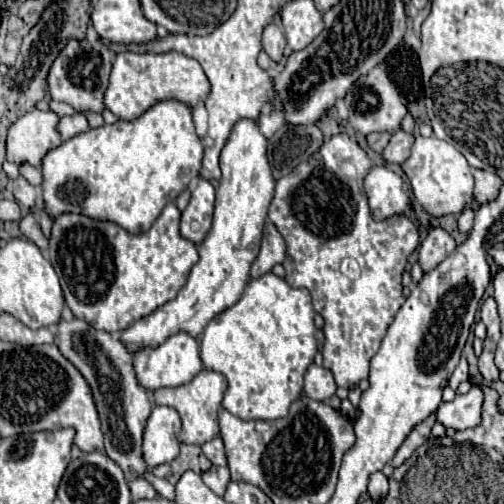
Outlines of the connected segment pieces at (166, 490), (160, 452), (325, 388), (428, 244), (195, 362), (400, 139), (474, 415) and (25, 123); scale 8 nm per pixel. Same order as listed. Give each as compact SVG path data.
M150 471L145 473L144 478L153 485L160 497L168 500L175 499L175 486L168 482L166 479L160 479L154 476Z
M157 405L151 409L143 435L143 455L149 469L169 463L179 455L179 431L181 419L173 407Z
M313 363L309 367L309 371L305 373L305 395L311 399L317 399L317 401L325 401L331 395L335 395L335 389L337 389L337 385L333 381L331 371Z
M433 227L419 247L419 265L421 265L423 273L433 271L447 255L451 255L455 251L455 247L457 245L455 245L453 237L445 229Z
M187 333L171 335L165 343L161 343L155 349L137 351L135 357L133 357L133 367L135 367L135 373L137 373L139 385L147 393L153 393L161 387L179 387L183 383L189 383L203 369L203 363L201 363L201 357L199 357L199 343L197 343L197 339L193 339Z
M397 131L391 141L387 143L387 147L381 151L381 157L391 163L391 165L401 165L407 155L411 153L411 143L413 143L413 135L405 133L405 131Z
M471 387L467 395L457 395L449 403L443 401L435 411L435 415L441 425L461 431L479 425L481 405L483 405L483 391L479 387Z
M31 109L9 129L7 159L17 165L21 161L29 161L31 165L39 167L45 153L63 143L57 131L57 123L57 113Z

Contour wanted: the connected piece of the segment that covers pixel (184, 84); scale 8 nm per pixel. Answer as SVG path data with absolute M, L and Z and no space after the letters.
M123 51L117 55L105 95L105 107L115 113L119 119L133 121L143 115L149 107L159 101L175 99L185 103L187 107L195 109L199 101L205 101L211 93L211 85L207 75L203 73L201 65L185 55L179 53L161 53L161 55L137 55L131 51Z

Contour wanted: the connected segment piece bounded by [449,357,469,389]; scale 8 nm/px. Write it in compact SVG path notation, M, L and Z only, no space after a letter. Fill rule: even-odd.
M461 357L457 369L453 371L453 375L451 375L451 379L449 379L449 387L451 387L451 389L457 389L457 385L459 385L461 381L469 381L469 369L467 369L467 359L465 359L465 357Z

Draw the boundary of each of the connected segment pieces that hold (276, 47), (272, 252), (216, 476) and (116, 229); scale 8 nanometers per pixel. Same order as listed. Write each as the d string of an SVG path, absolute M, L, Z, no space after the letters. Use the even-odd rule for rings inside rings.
M277 21L269 23L265 29L263 29L263 37L261 37L261 43L263 43L263 49L267 51L267 55L273 59L273 61L281 61L283 59L283 51L285 51L285 37L283 37L283 31L279 27Z
M267 223L261 237L261 249L257 259L251 265L251 279L257 279L273 269L273 265L283 263L285 259L285 243L273 223Z
M211 467L209 471L203 473L203 483L219 497L223 497L225 487L229 483L229 467Z
M169 203L149 231L141 235L129 235L115 223L103 223L75 213L59 215L53 221L53 231L49 239L49 261L59 275L65 303L73 311L73 315L91 323L95 329L119 333L137 319L153 313L157 307L175 299L179 289L187 283L191 267L199 259L195 243L181 237L179 219L181 211L175 203Z

